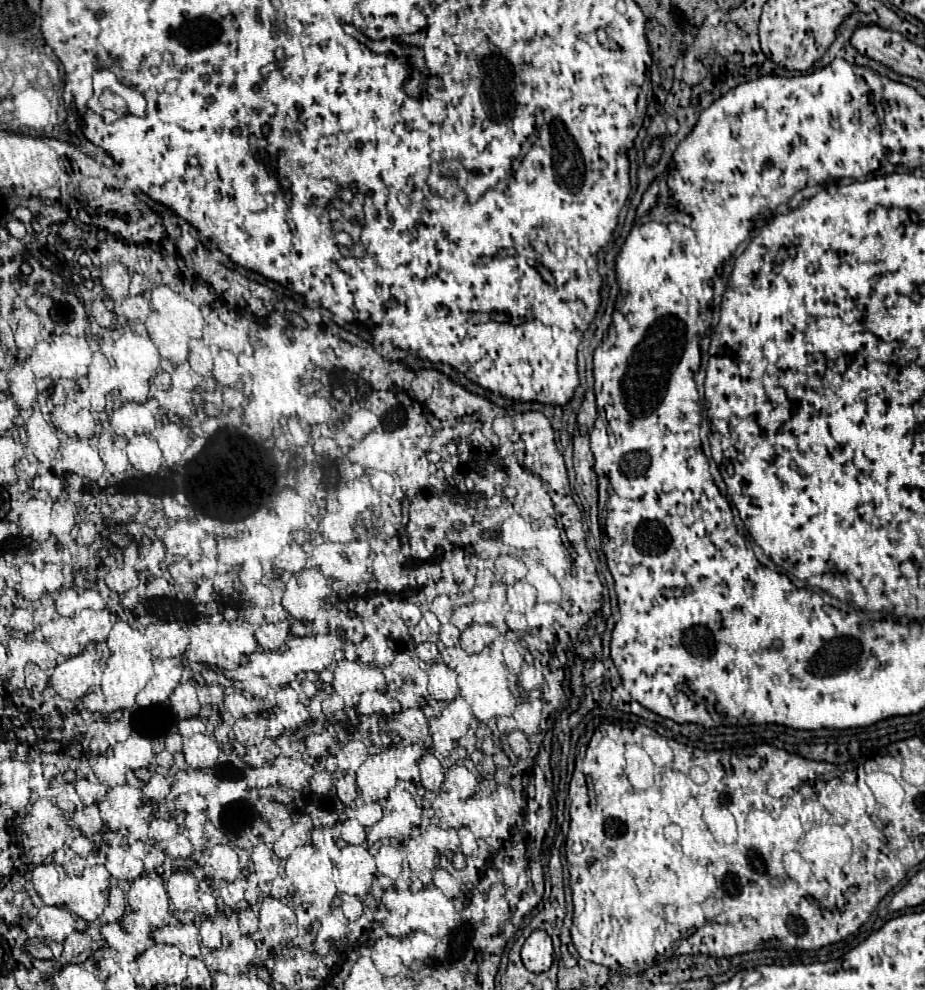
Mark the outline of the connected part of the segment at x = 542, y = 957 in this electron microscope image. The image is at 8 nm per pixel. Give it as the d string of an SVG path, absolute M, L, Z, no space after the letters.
M535 930L531 936L525 940L523 950L521 950L521 960L527 970L539 974L551 968L553 962L553 944L547 932Z

